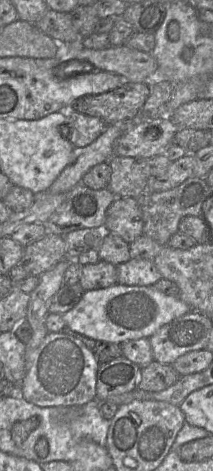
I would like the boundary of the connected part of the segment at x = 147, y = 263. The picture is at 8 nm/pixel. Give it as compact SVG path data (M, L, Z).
M133 259L117 266L117 282L127 286L153 286L162 279L154 260Z

